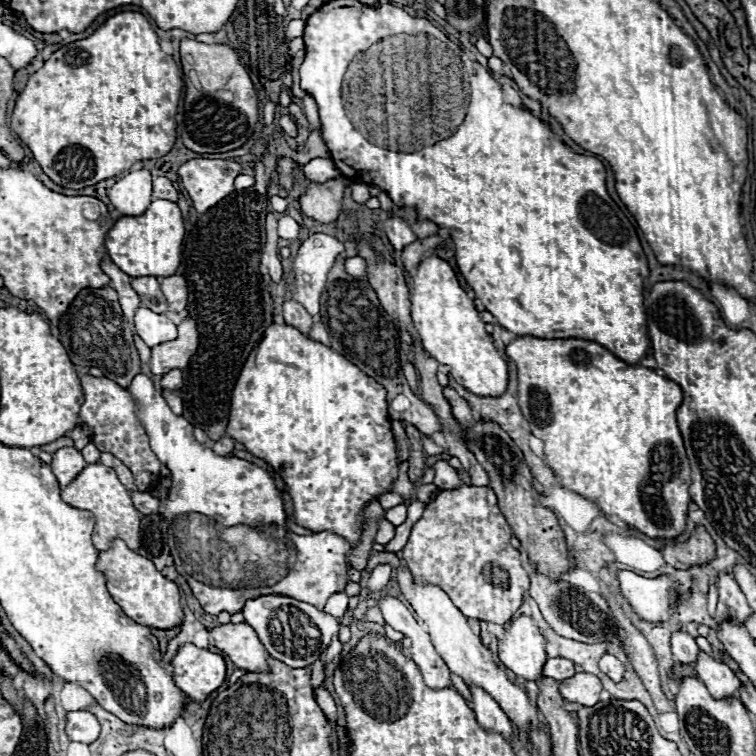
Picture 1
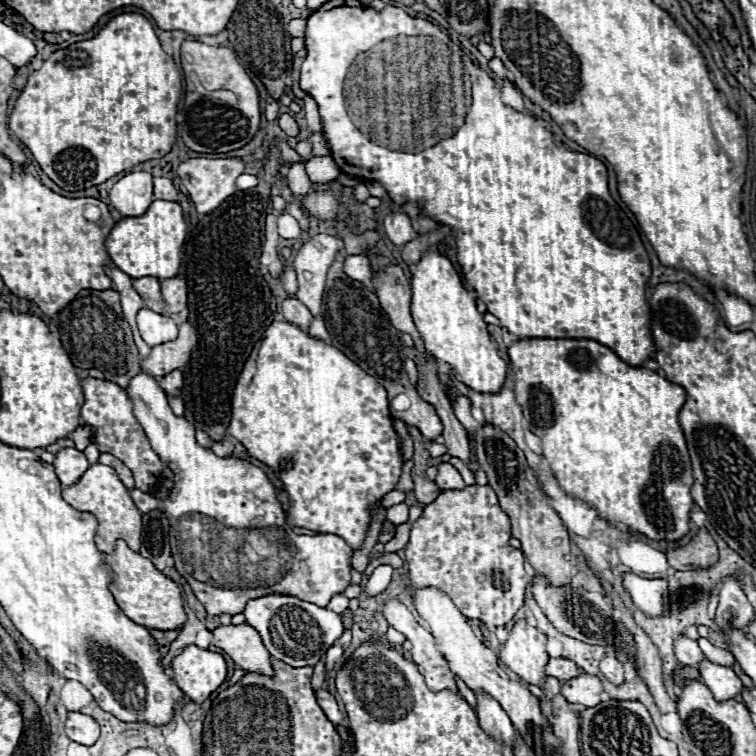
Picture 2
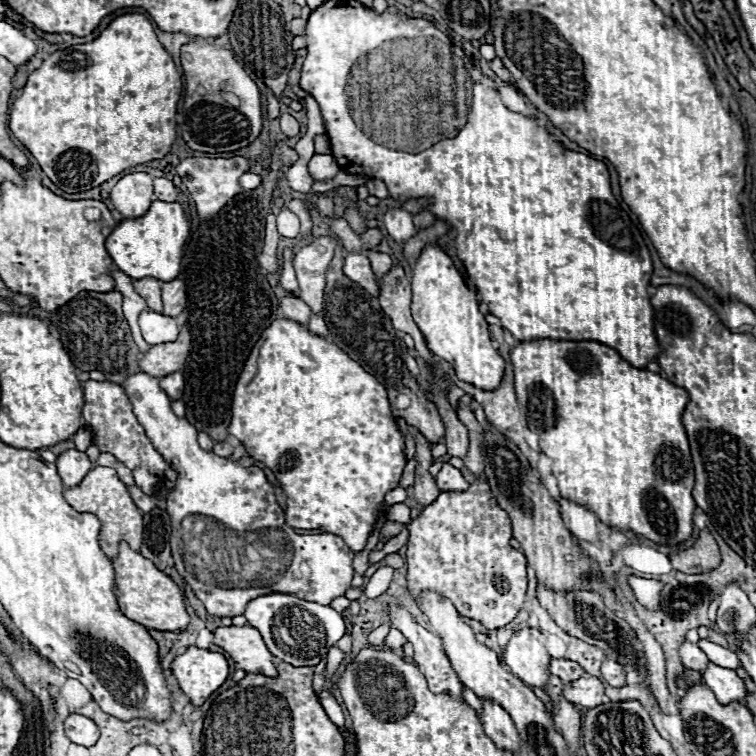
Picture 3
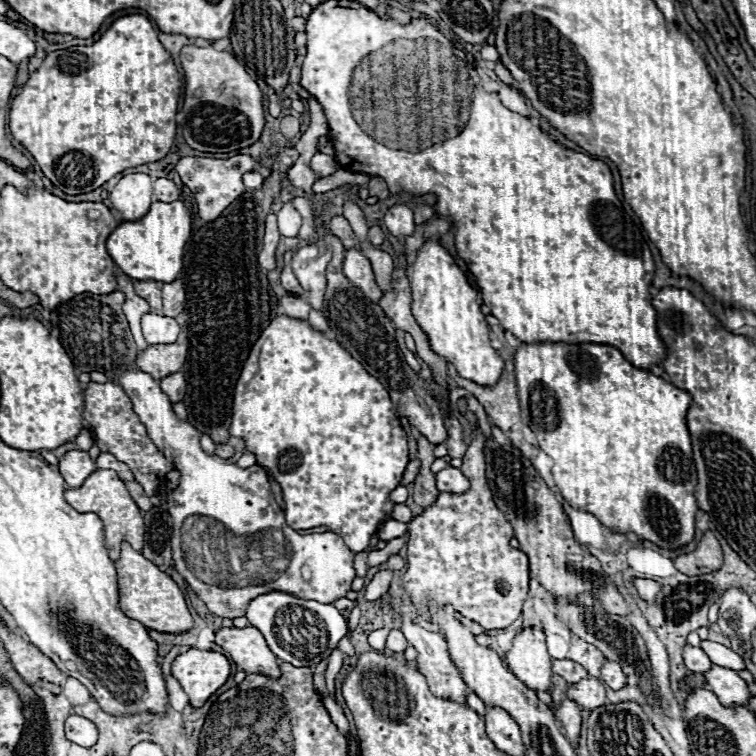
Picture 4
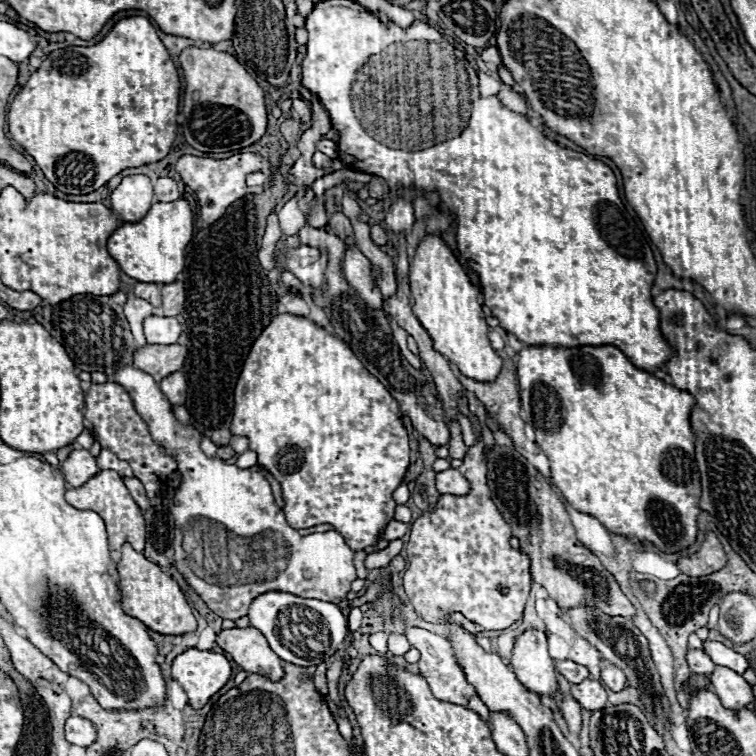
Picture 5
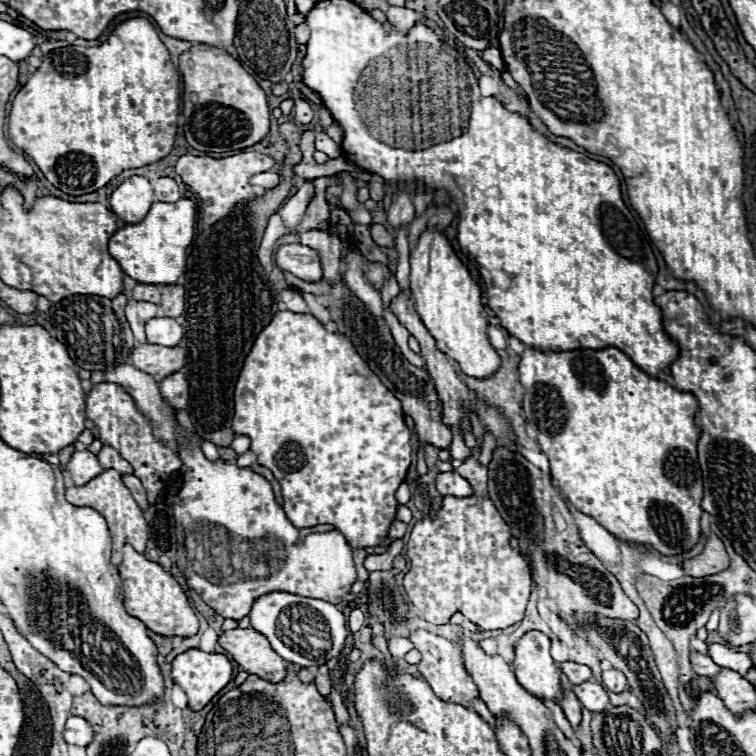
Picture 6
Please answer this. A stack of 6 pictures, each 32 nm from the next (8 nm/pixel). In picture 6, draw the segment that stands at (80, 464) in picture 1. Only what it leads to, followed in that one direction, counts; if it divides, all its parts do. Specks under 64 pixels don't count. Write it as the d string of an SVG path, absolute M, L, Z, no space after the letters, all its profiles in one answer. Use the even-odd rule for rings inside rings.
M84 450L84 452L74 452L66 470L72 474L72 480L76 486L82 486L90 482L94 476L102 474L104 468L98 464L98 456Z

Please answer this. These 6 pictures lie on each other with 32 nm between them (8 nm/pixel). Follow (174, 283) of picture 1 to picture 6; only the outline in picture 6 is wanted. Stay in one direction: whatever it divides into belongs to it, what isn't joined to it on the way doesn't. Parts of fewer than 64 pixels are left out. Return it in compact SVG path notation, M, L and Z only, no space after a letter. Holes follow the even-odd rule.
M174 284L174 286L164 286L162 288L162 302L160 302L160 308L162 308L162 314L166 318L178 318L182 316L184 312L184 288Z

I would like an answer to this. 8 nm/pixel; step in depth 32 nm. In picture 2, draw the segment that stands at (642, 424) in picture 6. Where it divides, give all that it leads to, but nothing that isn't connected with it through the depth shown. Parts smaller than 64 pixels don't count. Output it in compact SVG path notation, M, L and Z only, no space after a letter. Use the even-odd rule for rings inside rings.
M538 338L520 340L508 348L508 356L510 356L514 374L516 374L516 400L524 410L530 430L542 440L542 452L550 460L552 472L554 472L562 492L588 502L602 520L606 520L610 524L626 524L630 530L640 532L650 540L678 542L680 538L684 538L690 532L690 510L694 506L694 500L690 496L690 488L694 484L692 464L690 464L686 438L684 438L684 432L678 422L678 414L686 402L684 388L668 382L666 378L658 376L656 372L652 372L648 368L638 368L638 366L626 364L624 360L620 360L620 356L614 350L610 350L598 342L592 342L592 340L538 340Z

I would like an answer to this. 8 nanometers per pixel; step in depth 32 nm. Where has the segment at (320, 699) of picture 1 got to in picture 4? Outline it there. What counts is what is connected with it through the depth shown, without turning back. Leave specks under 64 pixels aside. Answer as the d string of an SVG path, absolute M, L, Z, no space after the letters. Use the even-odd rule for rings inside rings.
M324 693L322 696L322 702L332 721L336 724L338 730L345 736L350 735L349 723L343 713L343 710L340 705L332 698L328 693Z

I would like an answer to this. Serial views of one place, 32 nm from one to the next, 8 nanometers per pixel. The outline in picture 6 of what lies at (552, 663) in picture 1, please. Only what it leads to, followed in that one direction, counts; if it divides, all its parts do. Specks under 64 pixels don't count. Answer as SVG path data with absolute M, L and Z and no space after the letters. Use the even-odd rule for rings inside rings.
M564 662L562 664L562 672L570 678L572 684L582 684L586 680L592 680L592 670L584 664L576 664L576 662Z

